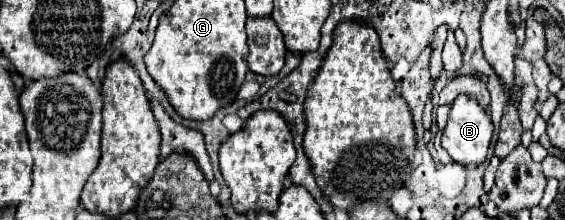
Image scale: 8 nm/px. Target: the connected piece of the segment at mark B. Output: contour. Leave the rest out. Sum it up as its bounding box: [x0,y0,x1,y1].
[442,95,494,165]

